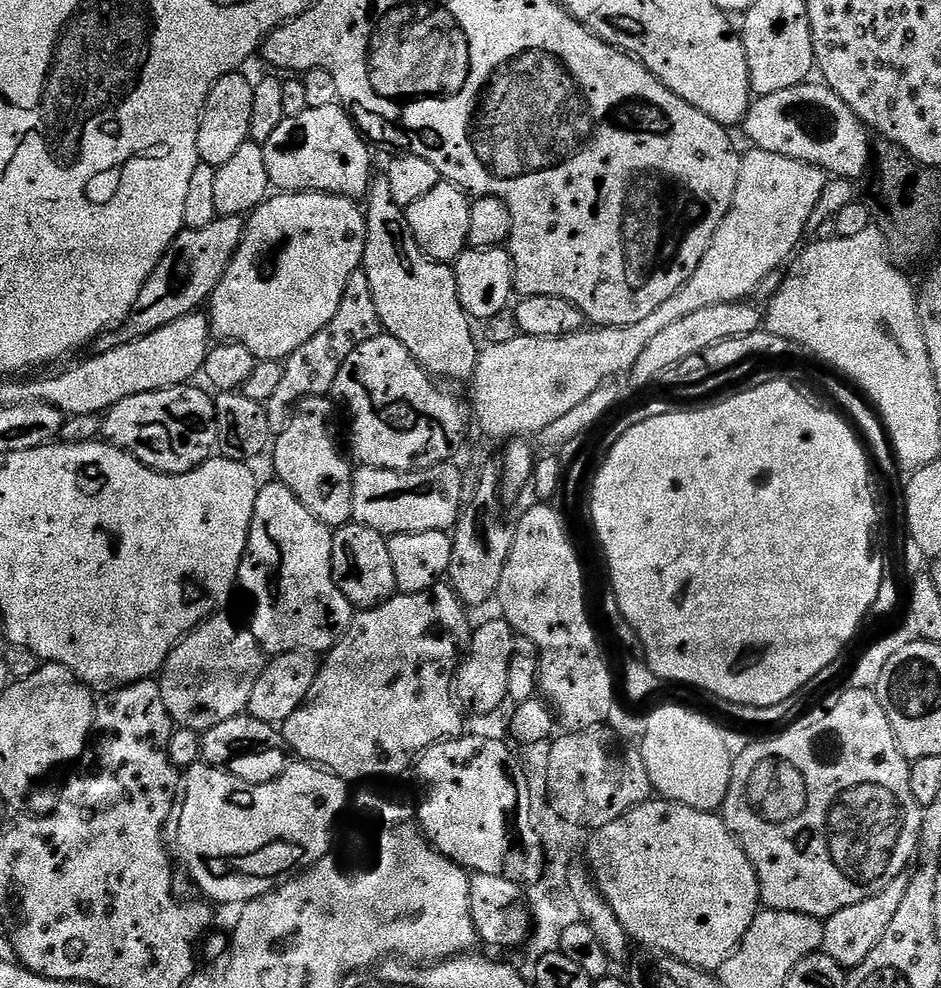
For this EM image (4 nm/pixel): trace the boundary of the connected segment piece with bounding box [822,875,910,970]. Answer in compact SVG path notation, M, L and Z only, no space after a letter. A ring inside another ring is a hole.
M907 875L894 878L882 894L874 894L874 898L866 898L866 902L858 902L854 906L846 906L846 910L838 910L838 914L829 916L823 921L824 946L823 955L834 958L841 968L851 970L863 962L863 960L882 942L882 938L894 922L894 916L898 914L898 908L902 906L902 900L906 898L909 877Z

